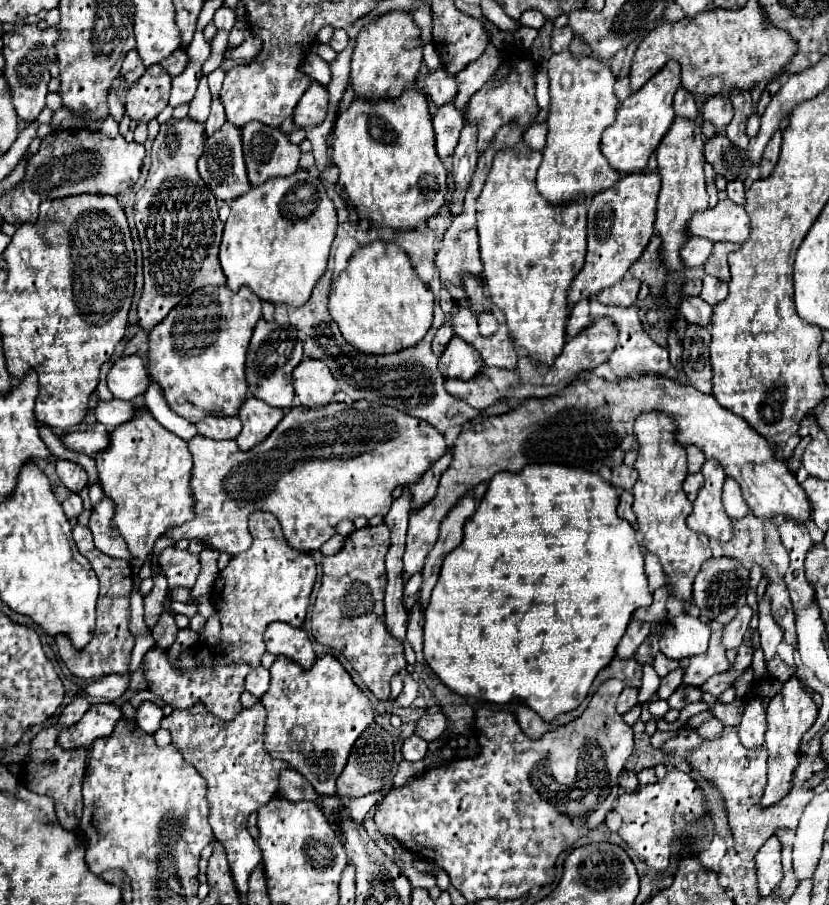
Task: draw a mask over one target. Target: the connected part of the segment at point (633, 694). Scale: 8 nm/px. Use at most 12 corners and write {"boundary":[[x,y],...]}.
{"boundary":[[625,687],[617,701],[617,711],[623,715],[639,697],[639,689]]}

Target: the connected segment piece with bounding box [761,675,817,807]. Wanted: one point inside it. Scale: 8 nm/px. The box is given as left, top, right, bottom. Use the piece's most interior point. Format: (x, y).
(791, 712)

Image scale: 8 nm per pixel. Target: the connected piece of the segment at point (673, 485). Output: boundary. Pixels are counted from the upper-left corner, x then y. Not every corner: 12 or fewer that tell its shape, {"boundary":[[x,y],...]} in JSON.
{"boundary":[[637,417],[639,479],[631,493],[643,547],[671,597],[691,603],[711,557],[685,519],[685,449],[673,419]]}

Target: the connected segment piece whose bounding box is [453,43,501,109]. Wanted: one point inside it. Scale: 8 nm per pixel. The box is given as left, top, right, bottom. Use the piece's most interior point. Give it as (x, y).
(471, 79)

